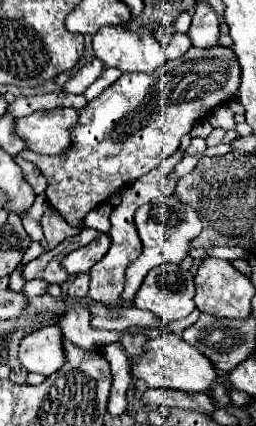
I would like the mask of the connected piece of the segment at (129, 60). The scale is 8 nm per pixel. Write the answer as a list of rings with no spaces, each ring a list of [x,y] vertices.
[[[106,26],[94,36],[94,56],[122,72],[152,74],[164,62],[164,50],[154,34],[126,34],[126,26]]]

